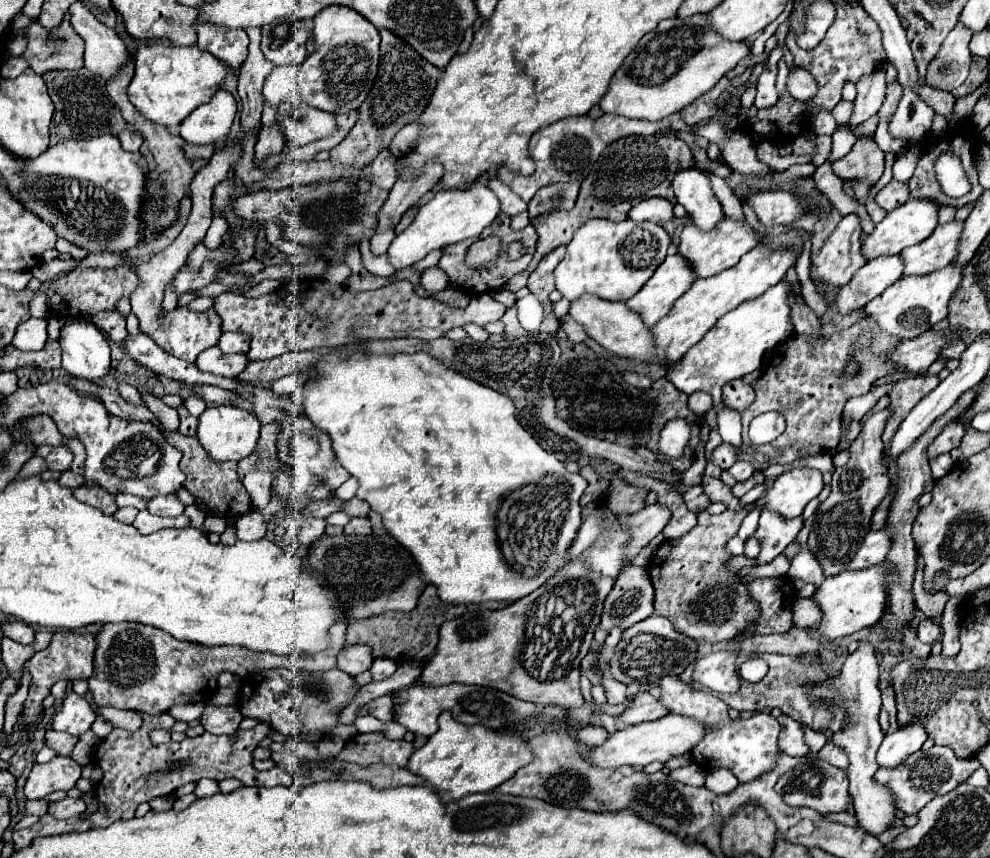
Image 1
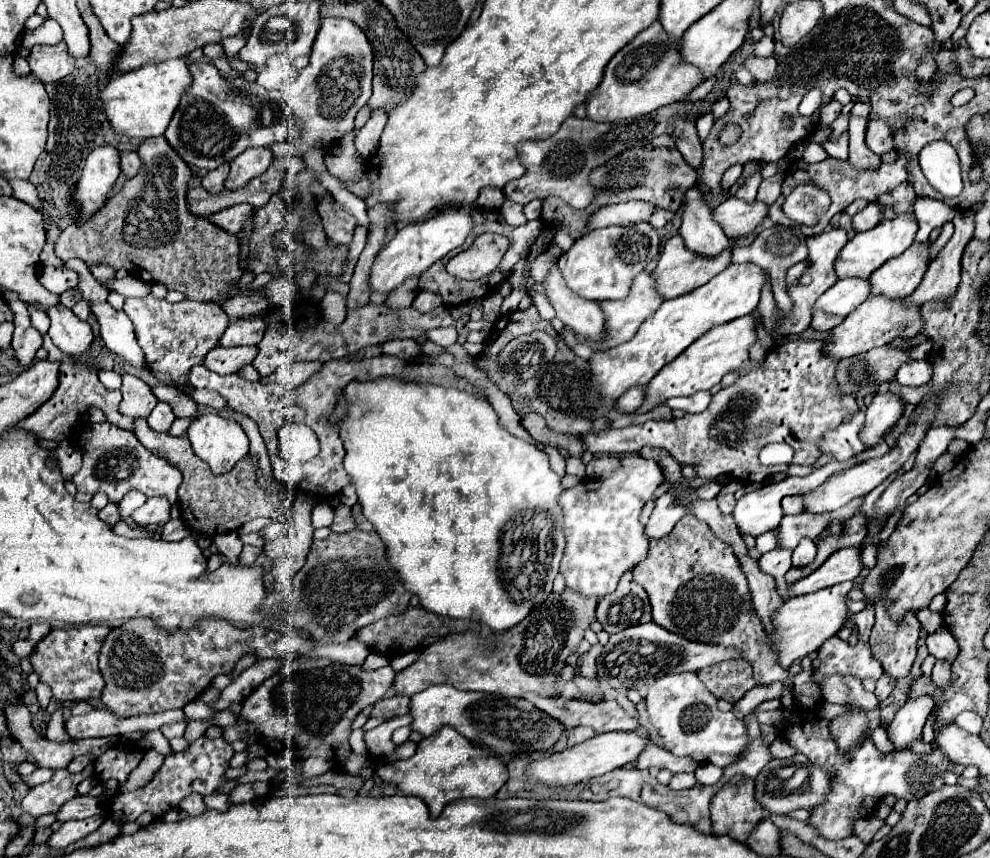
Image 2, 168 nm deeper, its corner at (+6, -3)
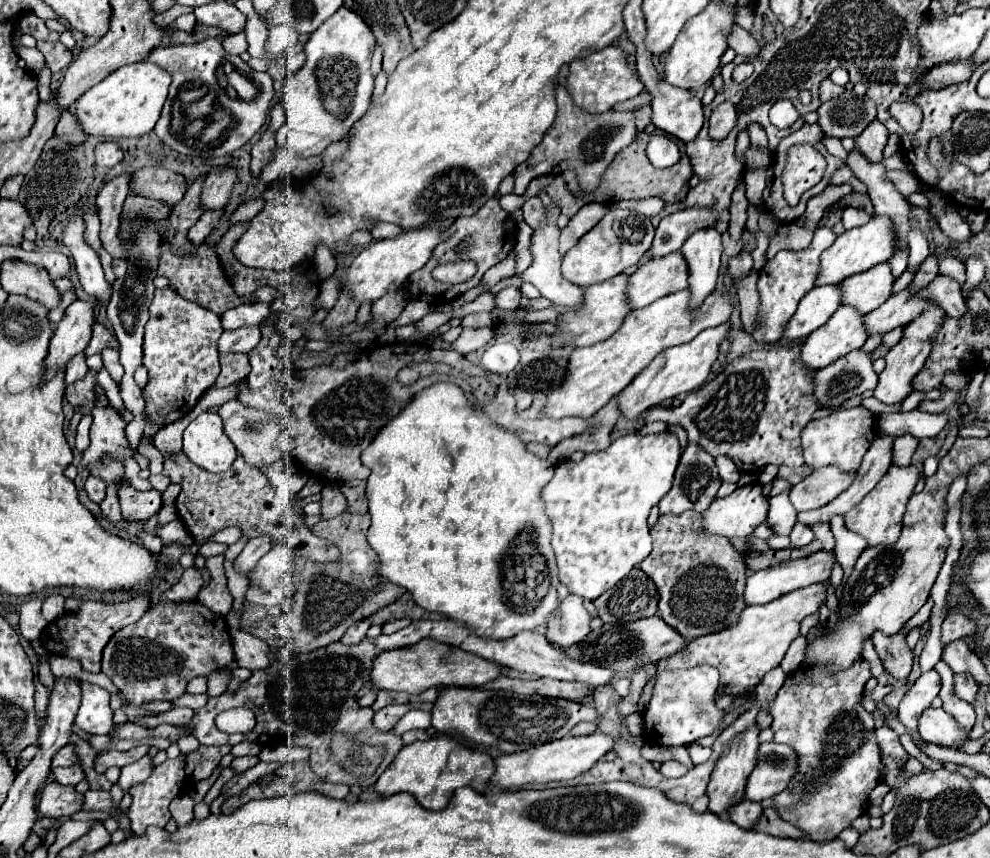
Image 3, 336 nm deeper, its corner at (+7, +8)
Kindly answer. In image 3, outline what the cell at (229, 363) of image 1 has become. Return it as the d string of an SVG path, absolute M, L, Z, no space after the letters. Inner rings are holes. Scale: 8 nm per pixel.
M258 326L224 330L224 334L218 340L218 352L220 356L232 354L232 352L250 352L258 342L260 342Z

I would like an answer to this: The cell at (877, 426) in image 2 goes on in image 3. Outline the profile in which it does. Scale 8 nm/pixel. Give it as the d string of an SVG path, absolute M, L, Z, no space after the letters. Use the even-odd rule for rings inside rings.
M928 308L904 328L902 340L886 356L886 368L880 374L878 386L874 390L874 398L878 398L884 404L900 404L912 394L912 380L922 370L922 366L930 354L930 342L942 324L942 318L944 318L944 312L940 308Z

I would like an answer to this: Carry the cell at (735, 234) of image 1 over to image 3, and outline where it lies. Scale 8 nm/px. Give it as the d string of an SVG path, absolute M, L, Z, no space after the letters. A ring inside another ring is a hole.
M680 250L660 258L650 258L630 276L628 298L632 310L688 288L688 276L688 264Z

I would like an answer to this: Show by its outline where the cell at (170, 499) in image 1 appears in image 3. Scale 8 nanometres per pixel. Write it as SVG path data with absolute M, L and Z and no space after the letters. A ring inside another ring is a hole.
M118 486L118 498L120 498L120 506L122 506L122 518L130 520L130 522L138 522L138 520L148 520L150 516L158 514L158 510L162 508L162 494L158 490L146 490L146 492L138 492L132 486Z

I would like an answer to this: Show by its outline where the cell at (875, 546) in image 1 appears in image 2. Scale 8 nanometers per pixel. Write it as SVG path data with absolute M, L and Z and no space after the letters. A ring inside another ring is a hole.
M849 547L835 551L819 569L787 587L787 597L815 593L843 581L853 581L861 573L861 549Z

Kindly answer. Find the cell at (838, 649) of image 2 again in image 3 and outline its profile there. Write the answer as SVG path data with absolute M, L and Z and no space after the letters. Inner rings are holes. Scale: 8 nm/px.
M856 660L844 672L826 672L826 668L802 668L788 674L778 690L778 696L768 706L774 718L774 742L792 746L798 752L798 774L790 780L788 788L774 796L778 814L798 826L812 840L834 840L844 828L868 810L868 796L882 776L880 748L874 736L874 718L860 706L864 684L872 676L868 660Z

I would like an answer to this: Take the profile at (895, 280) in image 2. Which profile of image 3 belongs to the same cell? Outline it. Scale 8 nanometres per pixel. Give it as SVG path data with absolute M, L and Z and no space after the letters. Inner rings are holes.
M882 262L876 264L876 268L848 276L842 282L842 304L850 304L862 314L868 314L892 296L894 280L896 278L892 276L890 262Z

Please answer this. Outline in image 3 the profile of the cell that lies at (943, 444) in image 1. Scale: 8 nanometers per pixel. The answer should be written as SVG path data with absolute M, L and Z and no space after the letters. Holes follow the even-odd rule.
M892 464L888 468L888 472L884 474L884 478L876 484L876 488L856 508L852 508L848 514L844 514L846 528L856 532L856 534L862 534L868 540L868 546L894 544L900 536L902 516L906 512L908 500L914 492L914 486L916 486L918 478L920 478L920 470L914 464L910 464L906 468L900 468L900 466Z

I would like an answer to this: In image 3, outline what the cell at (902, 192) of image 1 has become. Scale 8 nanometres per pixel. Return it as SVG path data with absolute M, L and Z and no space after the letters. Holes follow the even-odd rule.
M848 206L848 208L844 208L844 212L842 212L842 224L844 224L846 230L866 224L870 218L872 218L872 216L870 216L868 212L864 212L862 208L852 208L852 206Z

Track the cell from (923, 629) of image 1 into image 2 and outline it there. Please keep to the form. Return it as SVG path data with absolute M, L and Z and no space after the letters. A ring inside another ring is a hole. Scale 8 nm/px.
M945 627L927 637L927 649L933 657L937 657L941 661L949 661L949 663L953 663L959 655L959 645L953 639L951 631Z

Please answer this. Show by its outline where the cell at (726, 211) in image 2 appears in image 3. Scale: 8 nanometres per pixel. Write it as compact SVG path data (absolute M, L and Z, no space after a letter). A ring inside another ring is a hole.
M688 208L662 218L656 228L652 256L666 256L680 250L684 240L696 228L706 228L714 224L714 220L718 220L718 212L714 212L714 208Z

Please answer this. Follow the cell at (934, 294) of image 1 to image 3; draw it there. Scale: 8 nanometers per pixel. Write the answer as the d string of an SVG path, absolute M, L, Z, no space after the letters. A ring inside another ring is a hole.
M840 306L824 326L814 330L802 342L802 354L800 356L802 356L802 362L806 366L810 366L812 370L820 370L820 368L828 366L830 362L836 362L838 358L846 356L850 350L862 348L866 340L868 340L868 330L866 330L862 312L854 312L854 308L850 308L850 306Z

